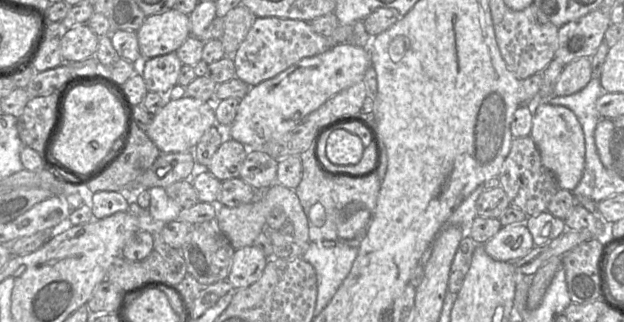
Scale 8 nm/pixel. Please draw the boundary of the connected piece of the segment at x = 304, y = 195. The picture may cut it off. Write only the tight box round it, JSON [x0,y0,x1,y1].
[294,138,381,241]

